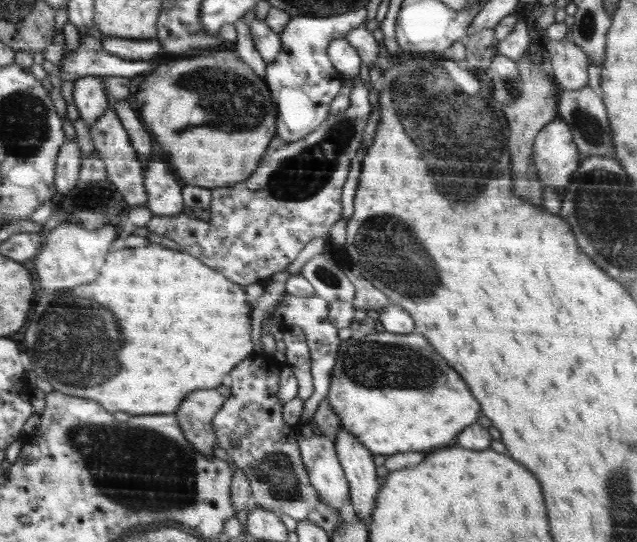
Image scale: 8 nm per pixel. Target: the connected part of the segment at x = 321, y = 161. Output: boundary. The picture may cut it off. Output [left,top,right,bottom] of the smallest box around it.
[146,75,371,287]

